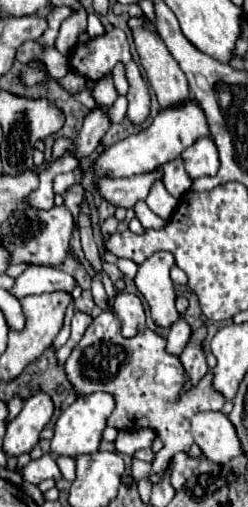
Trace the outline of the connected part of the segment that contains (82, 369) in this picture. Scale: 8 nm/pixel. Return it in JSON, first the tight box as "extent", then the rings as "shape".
{"extent":[64,313,224,483],"shape":[[[100,313],[92,325],[86,329],[78,347],[72,349],[70,357],[64,363],[64,371],[76,397],[92,395],[104,391],[116,399],[114,411],[110,413],[108,427],[114,429],[140,429],[148,427],[158,431],[158,437],[164,443],[160,457],[152,461],[150,481],[158,483],[168,467],[168,459],[180,451],[186,451],[194,439],[190,433],[190,419],[200,411],[220,411],[224,397],[212,391],[212,375],[208,373],[194,389],[182,393],[186,373],[180,365],[180,359],[164,351],[166,339],[158,337],[150,329],[140,331],[132,339],[120,335],[120,321],[112,313]]]}

